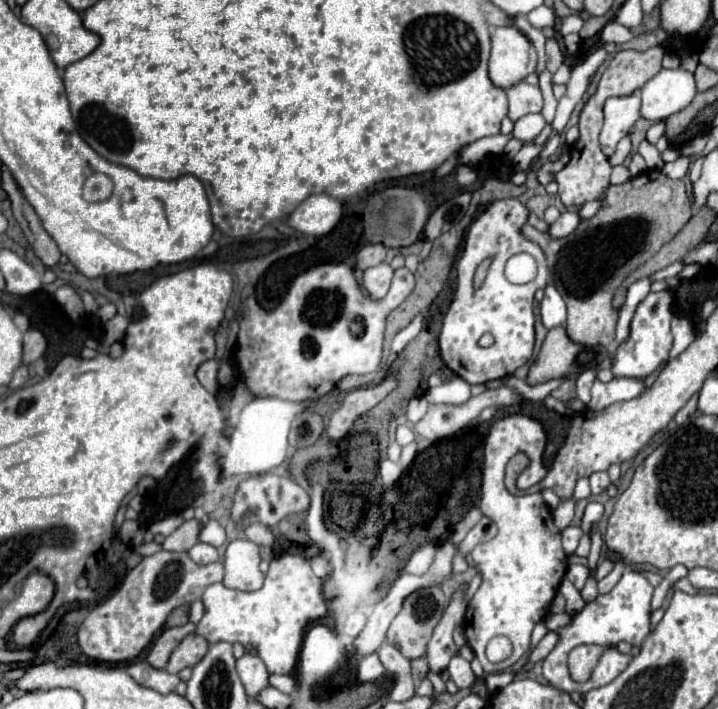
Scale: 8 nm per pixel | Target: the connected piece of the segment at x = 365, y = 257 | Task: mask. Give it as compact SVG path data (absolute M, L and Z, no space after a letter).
M366 245L360 253L358 253L358 269L368 269L374 265L380 265L386 259L386 247L384 245Z

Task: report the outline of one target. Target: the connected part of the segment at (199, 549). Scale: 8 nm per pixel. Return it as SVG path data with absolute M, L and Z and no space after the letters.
M196 543L196 545L188 551L188 555L190 555L198 565L208 565L208 563L218 561L218 551L216 551L216 547L206 545L206 543Z

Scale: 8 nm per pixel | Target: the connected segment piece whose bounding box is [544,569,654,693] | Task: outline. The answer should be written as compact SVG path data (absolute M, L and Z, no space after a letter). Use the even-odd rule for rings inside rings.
M626 569L622 579L616 583L616 587L610 593L598 595L592 603L586 603L586 607L572 617L572 623L568 627L558 629L560 641L554 647L554 651L544 659L544 677L552 683L552 687L562 689L566 693L572 693L572 691L588 693L590 689L608 685L614 677L618 677L618 673L622 673L622 669L626 669L626 665L632 661L632 655L622 655L616 649L616 645L622 641L626 641L630 645L642 645L642 641L650 633L652 591L654 591L654 587L648 583L648 579L640 571ZM578 645L600 645L600 647L604 647L604 653L598 659L598 665L594 667L590 679L584 683L578 683L570 677L568 663L566 663L568 653Z

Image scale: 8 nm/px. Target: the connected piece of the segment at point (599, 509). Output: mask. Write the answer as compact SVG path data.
M588 503L588 507L586 507L586 511L584 511L584 519L582 519L582 529L584 529L584 533L590 533L590 525L592 523L598 523L600 521L600 517L602 517L602 513L604 513L604 507L602 507L602 503Z

